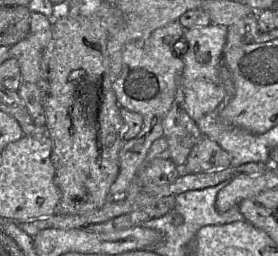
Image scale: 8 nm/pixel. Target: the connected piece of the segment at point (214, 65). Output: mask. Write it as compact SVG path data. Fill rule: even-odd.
M210 24L205 27L184 29L181 44L181 58L184 62L182 71L182 88L185 95L185 110L197 122L203 116L215 111L224 100L226 90L220 79L220 65L227 38L227 27Z

